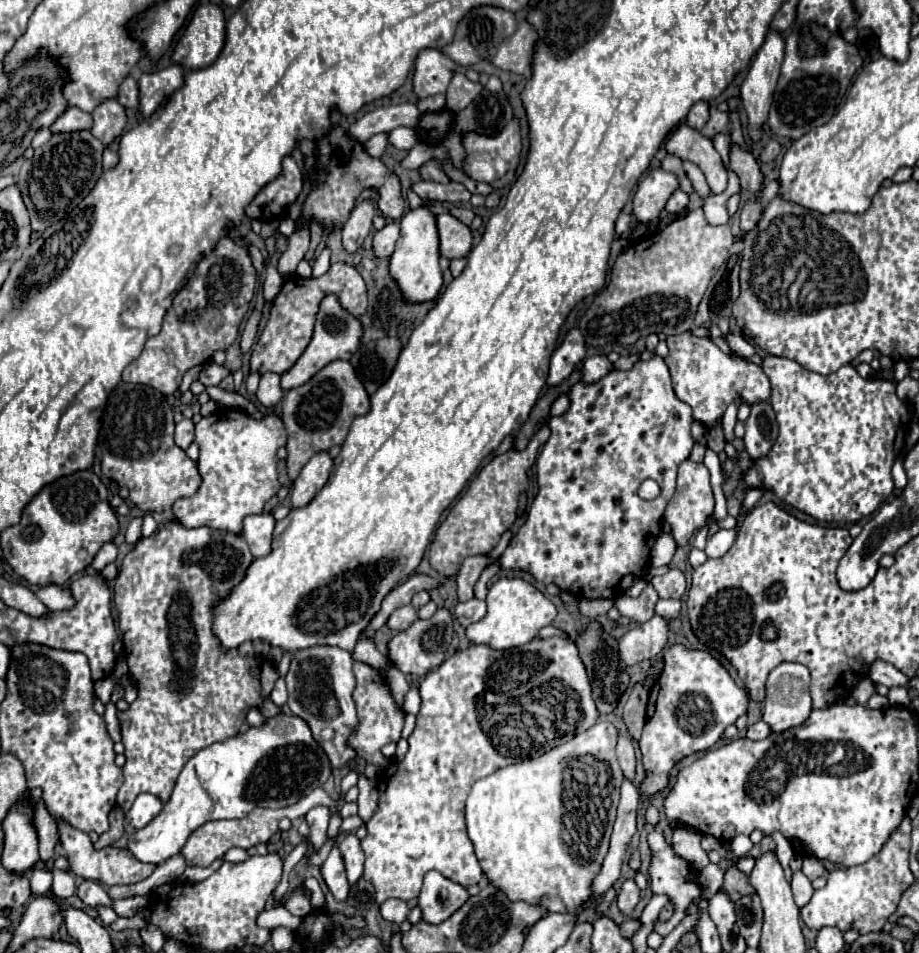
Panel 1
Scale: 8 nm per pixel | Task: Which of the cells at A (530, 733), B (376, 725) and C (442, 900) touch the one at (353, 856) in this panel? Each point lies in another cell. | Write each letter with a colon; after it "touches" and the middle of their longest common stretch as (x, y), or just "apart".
A: touches (364, 857)
B: apart
C: apart

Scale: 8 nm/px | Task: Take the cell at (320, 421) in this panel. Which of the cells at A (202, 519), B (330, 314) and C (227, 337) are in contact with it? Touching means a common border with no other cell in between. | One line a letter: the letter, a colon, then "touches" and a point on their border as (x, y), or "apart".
A: touches (285, 430)
B: touches (316, 373)
C: apart

